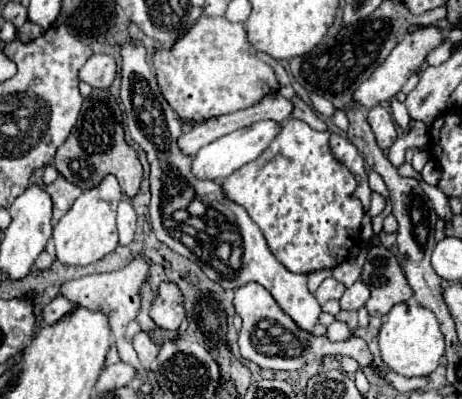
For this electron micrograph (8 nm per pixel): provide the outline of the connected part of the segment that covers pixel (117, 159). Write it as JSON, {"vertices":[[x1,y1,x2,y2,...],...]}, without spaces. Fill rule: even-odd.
{"vertices":[[93,90,79,112,79,120,75,128,71,130,71,136,65,140,65,144,57,150,55,156,55,168,59,174,79,186,81,190,89,190,101,184,101,180,107,174,117,176,121,190,127,194,127,198,135,198,139,192,139,184,143,178,141,162,135,154,135,150,125,142,123,128,121,128,121,110,115,102,115,98,107,90]]}

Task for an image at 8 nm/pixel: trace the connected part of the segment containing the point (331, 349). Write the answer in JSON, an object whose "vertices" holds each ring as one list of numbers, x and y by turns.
{"vertices":[[251,282,235,292,235,310,243,320,243,328,239,332,239,348,243,358,255,362,261,368,271,370,297,370,315,358,323,358,327,354,345,354,359,362,359,366,371,364,371,352,367,350,367,342,363,338,351,336,343,342,329,342,327,336,313,336,301,330,275,302,275,298,261,284]]}

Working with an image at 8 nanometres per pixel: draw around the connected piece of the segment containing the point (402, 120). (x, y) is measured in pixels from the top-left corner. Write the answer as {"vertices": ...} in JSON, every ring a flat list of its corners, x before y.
{"vertices":[[393,102,391,106,393,106,393,112,395,112,395,122,397,122,403,130,407,130,407,126,409,126,409,114,407,114,407,108,405,108,403,104,399,104,399,102]]}

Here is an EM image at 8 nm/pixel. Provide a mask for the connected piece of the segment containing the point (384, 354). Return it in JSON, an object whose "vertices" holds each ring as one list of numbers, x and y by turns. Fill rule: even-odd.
{"vertices":[[409,300,409,302,401,302,401,304,395,304,381,330,379,330,379,348,381,348,381,358,383,362,395,370,397,374,401,376,429,376,441,356,445,354,445,344,443,344,443,334,439,330,439,322,435,318,435,314,427,308,423,308,421,304,417,304,415,300]]}

